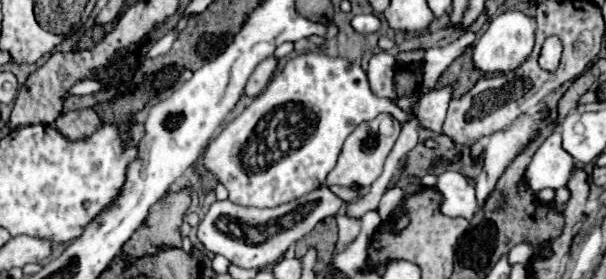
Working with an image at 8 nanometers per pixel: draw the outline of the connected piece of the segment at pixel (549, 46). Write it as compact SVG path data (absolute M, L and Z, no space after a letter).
M552 35L542 45L542 51L540 51L540 57L538 57L540 69L556 71L556 67L560 65L560 57L562 57L562 43L556 35Z

